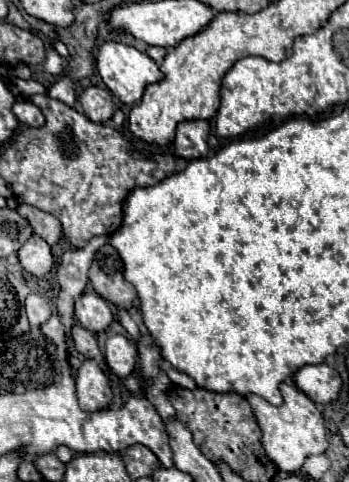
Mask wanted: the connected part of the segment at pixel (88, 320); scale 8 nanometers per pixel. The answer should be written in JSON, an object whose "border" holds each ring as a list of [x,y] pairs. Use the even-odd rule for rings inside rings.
{"border":[[[86,293],[76,301],[74,317],[82,327],[86,327],[92,333],[104,331],[114,321],[108,303],[96,293]]]}

